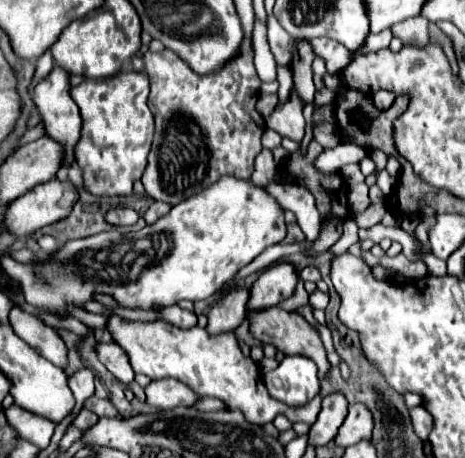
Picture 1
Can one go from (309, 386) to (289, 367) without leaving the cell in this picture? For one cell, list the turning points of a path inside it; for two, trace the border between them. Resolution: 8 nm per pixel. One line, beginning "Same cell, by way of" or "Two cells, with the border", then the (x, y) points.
Same cell, by way of (304, 383)

